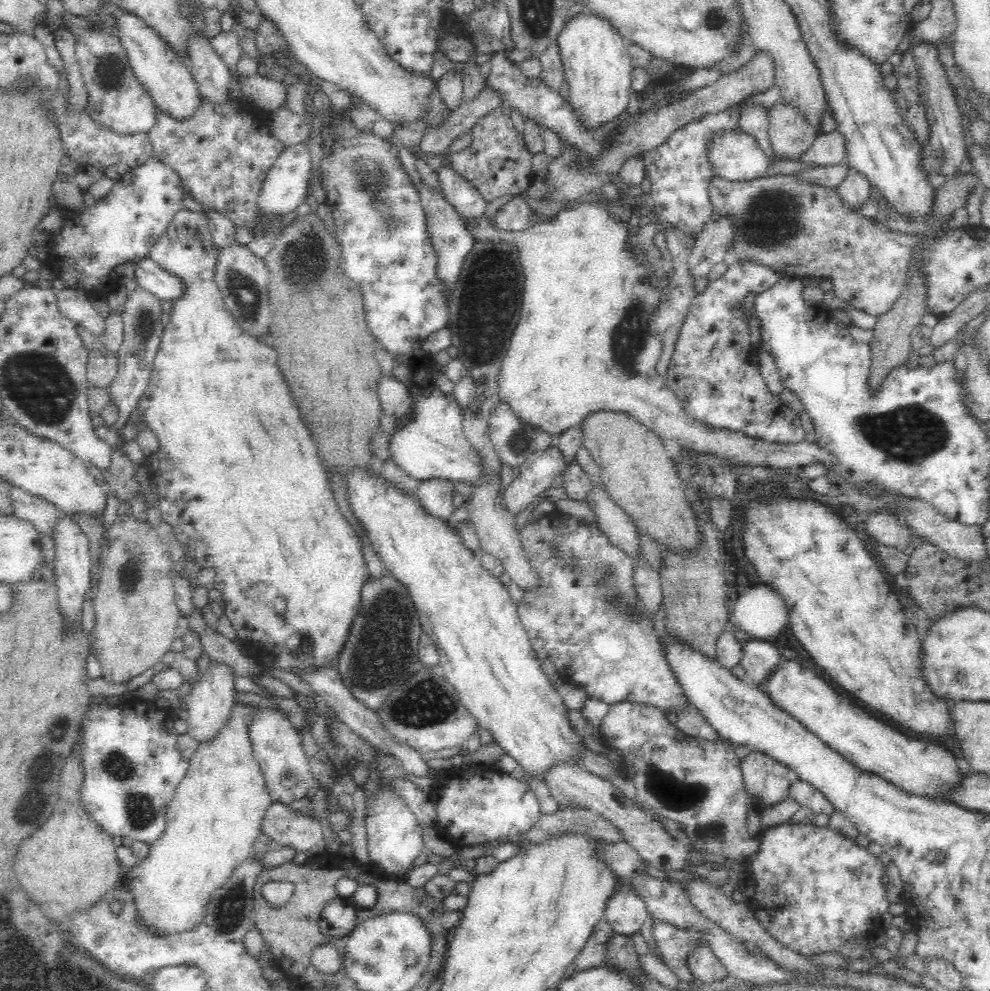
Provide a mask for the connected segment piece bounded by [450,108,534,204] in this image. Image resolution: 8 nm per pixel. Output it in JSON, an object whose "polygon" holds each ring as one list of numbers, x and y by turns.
{"polygon":[[498,108,480,118,472,129,474,129,474,139,470,146,464,150,456,150,450,156,452,165,482,191,488,204,502,196,512,198,518,194,525,194,534,179,533,153,528,150,524,138,512,125,510,117]]}

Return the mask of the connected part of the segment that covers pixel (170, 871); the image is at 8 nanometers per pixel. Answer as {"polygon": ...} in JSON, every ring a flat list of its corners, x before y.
{"polygon":[[256,702,234,704,222,728,212,738,198,742,198,748,188,759,186,775,170,800,164,834,152,843,148,858,141,860,134,870,124,871,123,876,134,881,131,890,136,893,142,917,150,925,158,925,167,931,181,931,191,923,202,921,202,909,209,894,229,875,235,864,252,852,253,842,261,834,261,820,275,803,255,757,251,736,255,718,262,715,263,710]]}

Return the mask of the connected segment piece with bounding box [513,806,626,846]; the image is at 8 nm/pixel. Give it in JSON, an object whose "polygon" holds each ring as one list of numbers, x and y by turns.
{"polygon":[[580,806,538,813,524,830,517,832,513,844,525,846,527,843,537,843,562,831,589,831,611,843,626,841,626,833,620,825,592,807]]}

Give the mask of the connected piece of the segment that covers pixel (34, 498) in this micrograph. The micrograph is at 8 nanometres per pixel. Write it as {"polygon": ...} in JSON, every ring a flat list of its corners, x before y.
{"polygon":[[14,483,10,484,9,491,11,505,14,508,13,516,20,520,30,521,39,533,51,536,52,519,62,514,56,509,56,505]]}

